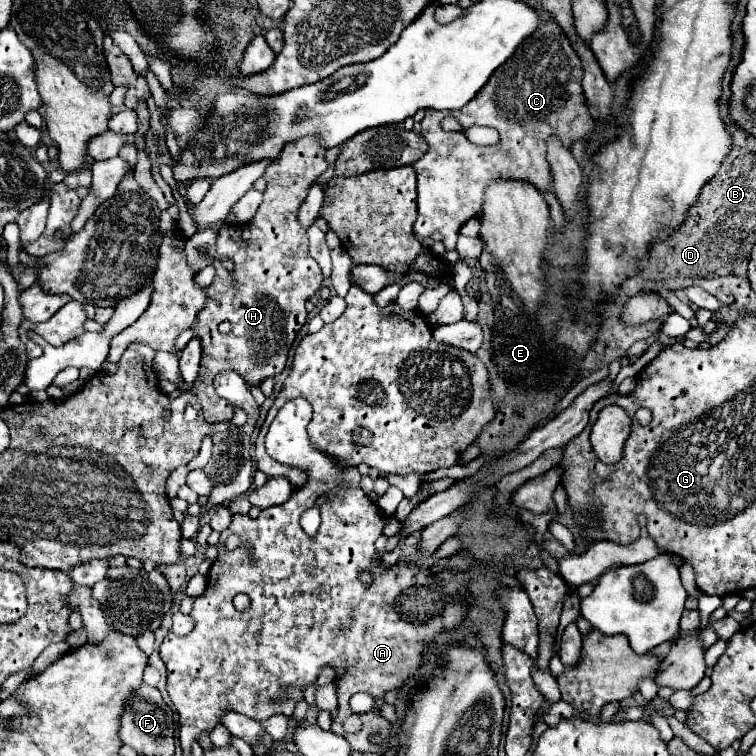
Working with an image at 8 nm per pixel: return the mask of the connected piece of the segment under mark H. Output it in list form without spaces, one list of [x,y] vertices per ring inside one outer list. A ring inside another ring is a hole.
[[[303,137],[297,143],[287,145],[281,157],[263,173],[267,189],[255,217],[243,225],[223,223],[217,231],[217,253],[213,261],[215,277],[207,287],[209,299],[193,323],[193,333],[201,339],[203,357],[191,393],[201,403],[205,423],[231,421],[235,415],[235,407],[215,393],[215,375],[221,371],[235,371],[249,389],[279,375],[299,329],[307,321],[305,303],[321,289],[323,275],[307,251],[307,231],[301,229],[297,211],[313,179],[325,169],[325,149],[317,139]],[[225,257],[235,261],[233,271],[227,271],[221,265]],[[221,321],[233,325],[229,335],[219,333],[217,325]]]

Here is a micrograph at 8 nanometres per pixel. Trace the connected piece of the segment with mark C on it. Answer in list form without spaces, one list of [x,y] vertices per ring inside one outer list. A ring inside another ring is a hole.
[[[543,21],[521,47],[491,75],[485,87],[451,115],[463,125],[485,125],[499,131],[501,141],[493,147],[473,145],[465,133],[447,133],[439,129],[441,119],[449,111],[425,111],[421,121],[421,135],[429,151],[413,163],[417,173],[419,217],[415,233],[429,237],[439,231],[447,251],[455,251],[461,225],[477,217],[483,205],[483,193],[491,179],[519,179],[541,191],[553,189],[553,179],[545,159],[545,139],[557,135],[565,147],[577,139],[589,139],[593,133],[593,119],[585,105],[581,87],[583,69],[581,59],[573,51],[565,31],[555,21]]]

